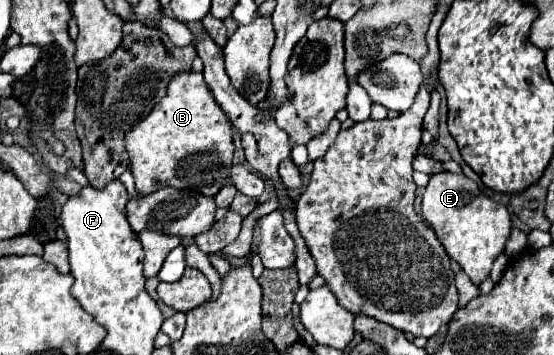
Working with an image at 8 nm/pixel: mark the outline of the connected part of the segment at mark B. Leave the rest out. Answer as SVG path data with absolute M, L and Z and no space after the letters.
M176 73L168 83L166 97L154 105L150 115L126 135L130 171L142 195L162 187L194 189L214 197L226 183L232 167L232 125L214 101L202 73Z

